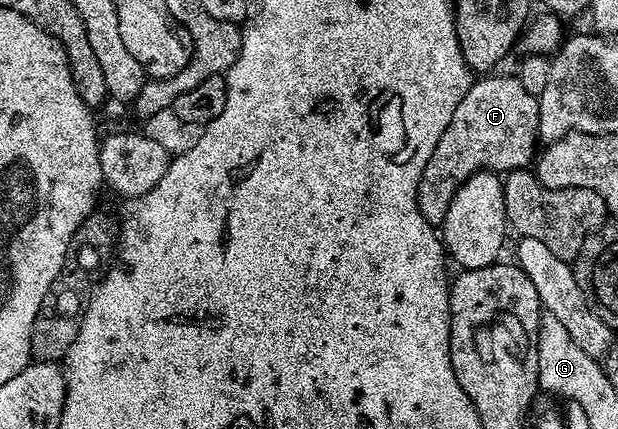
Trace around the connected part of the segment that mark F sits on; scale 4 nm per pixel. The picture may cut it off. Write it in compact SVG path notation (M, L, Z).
M500 73L473 81L458 108L454 108L454 116L450 116L450 124L446 124L446 132L442 132L430 160L426 160L426 168L422 168L416 193L418 212L432 226L443 227L446 208L450 208L454 192L462 188L467 178L483 169L507 172L527 167L537 153L539 97L526 92L519 77Z

